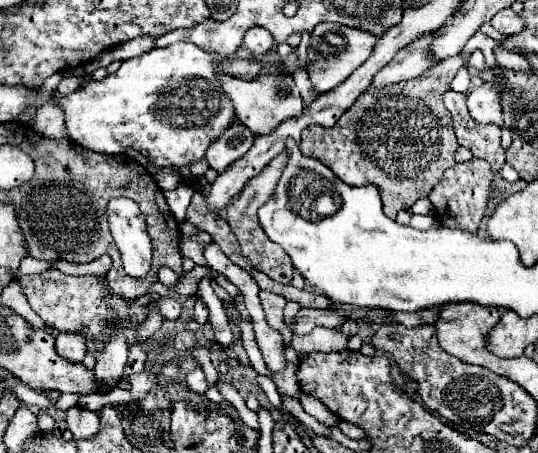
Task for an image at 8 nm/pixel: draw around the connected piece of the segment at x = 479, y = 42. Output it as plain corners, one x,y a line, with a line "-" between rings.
477,32
470,40
468,40
459,56
467,61
474,50
481,49
486,60
489,61
489,67
491,67
496,64
493,52
494,46
495,44
492,38
482,32

